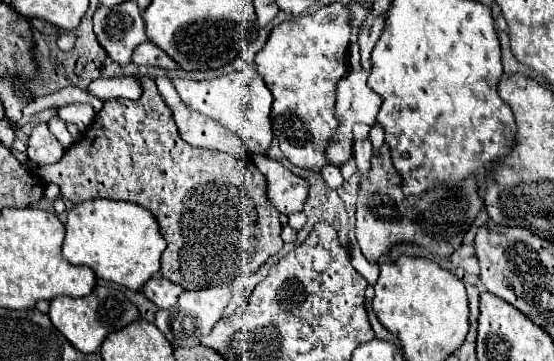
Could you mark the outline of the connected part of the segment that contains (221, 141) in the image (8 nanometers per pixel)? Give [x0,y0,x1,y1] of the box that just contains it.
[155,76,248,160]

